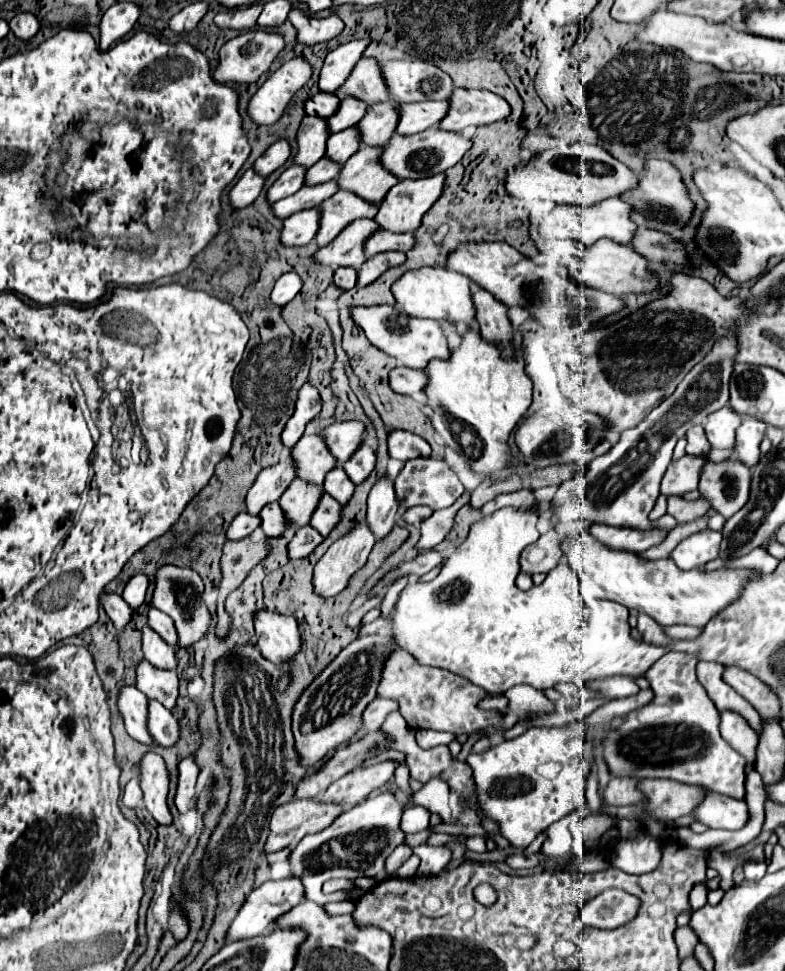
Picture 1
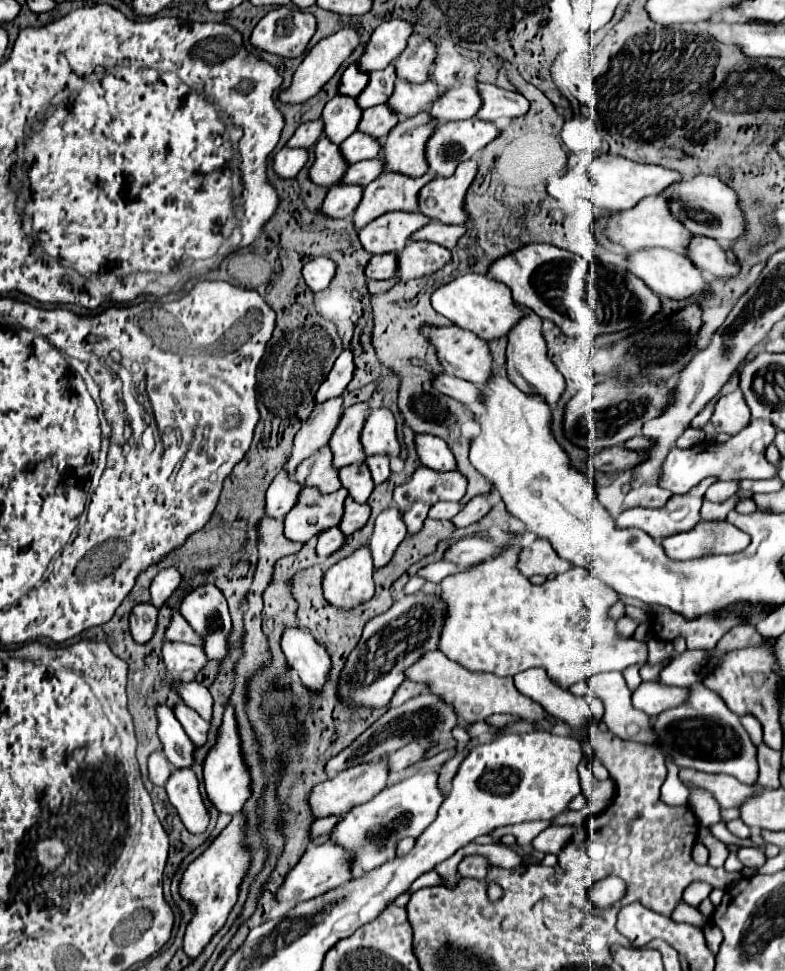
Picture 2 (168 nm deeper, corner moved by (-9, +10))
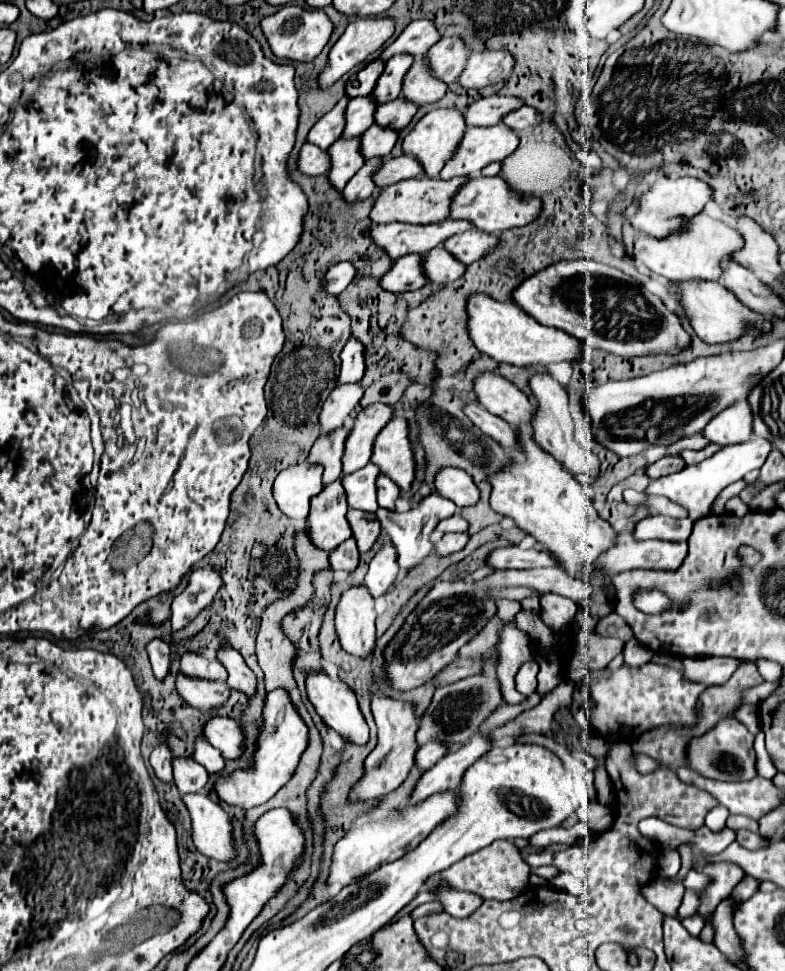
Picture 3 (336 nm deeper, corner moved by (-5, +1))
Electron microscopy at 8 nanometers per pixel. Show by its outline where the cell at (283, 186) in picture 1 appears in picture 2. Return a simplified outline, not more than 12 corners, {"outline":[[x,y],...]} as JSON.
{"outline":[[326,136],[316,144],[310,178],[320,186],[342,182],[348,162]]}

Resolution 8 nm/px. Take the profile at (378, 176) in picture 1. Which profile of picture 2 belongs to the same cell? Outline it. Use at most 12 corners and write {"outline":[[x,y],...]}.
{"outline":[[406,118],[382,146],[388,172],[422,176],[436,120]]}

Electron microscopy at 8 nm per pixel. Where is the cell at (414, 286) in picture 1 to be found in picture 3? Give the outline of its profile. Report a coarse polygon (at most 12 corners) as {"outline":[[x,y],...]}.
{"outline":[[490,295],[466,297],[480,353],[518,367],[572,361],[584,343]]}

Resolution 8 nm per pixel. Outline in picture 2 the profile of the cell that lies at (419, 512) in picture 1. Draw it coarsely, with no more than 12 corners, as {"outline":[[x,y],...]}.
{"outline":[[438,502],[428,516],[452,520],[462,506],[458,502]]}

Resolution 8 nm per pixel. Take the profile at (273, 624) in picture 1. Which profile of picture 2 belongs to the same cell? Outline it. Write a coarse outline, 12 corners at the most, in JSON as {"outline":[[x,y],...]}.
{"outline":[[288,628],[282,650],[308,690],[324,688],[328,652],[308,632]]}

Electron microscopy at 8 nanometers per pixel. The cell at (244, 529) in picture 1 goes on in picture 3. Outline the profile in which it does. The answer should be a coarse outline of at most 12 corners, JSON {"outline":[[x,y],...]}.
{"outline":[[298,463],[273,484],[278,509],[306,521],[322,491],[322,467]]}

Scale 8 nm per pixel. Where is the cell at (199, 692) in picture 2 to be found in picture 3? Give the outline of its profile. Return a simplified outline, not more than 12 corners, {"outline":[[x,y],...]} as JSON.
{"outline":[[214,715],[204,723],[206,739],[224,759],[242,753],[234,719]]}

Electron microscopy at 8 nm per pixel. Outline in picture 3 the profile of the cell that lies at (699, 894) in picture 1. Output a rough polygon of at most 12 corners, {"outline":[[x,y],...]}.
{"outline":[[696,913],[682,919],[690,935],[698,937],[704,929],[702,917]]}

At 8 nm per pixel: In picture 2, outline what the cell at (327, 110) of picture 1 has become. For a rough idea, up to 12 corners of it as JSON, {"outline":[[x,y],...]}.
{"outline":[[350,64],[342,74],[340,94],[356,98],[366,88],[368,74]]}

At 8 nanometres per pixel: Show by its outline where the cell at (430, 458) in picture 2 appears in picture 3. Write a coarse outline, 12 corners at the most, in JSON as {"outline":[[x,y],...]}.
{"outline":[[442,467],[434,485],[458,507],[478,501],[478,487],[458,467]]}

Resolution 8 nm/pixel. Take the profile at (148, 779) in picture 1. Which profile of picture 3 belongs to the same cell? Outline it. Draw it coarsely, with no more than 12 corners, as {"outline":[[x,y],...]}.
{"outline":[[204,793],[182,801],[192,841],[206,857],[234,857],[232,827]]}

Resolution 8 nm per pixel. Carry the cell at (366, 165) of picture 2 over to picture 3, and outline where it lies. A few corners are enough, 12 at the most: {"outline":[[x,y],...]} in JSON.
{"outline":[[414,157],[384,159],[372,181],[384,189],[422,175]]}

